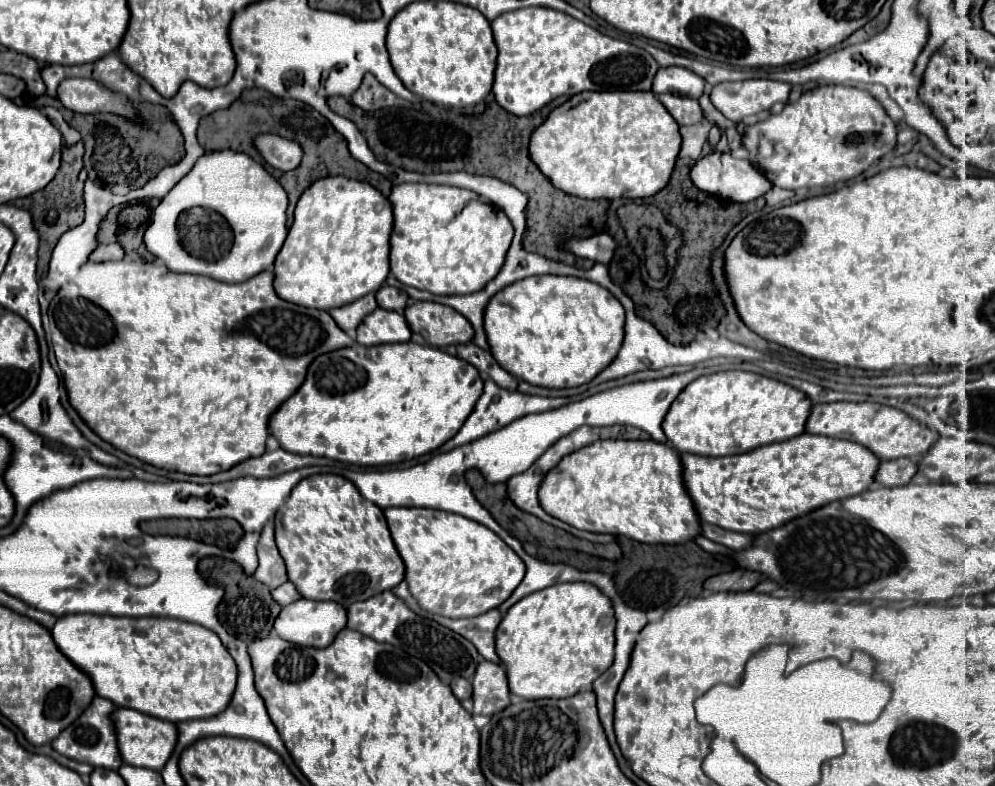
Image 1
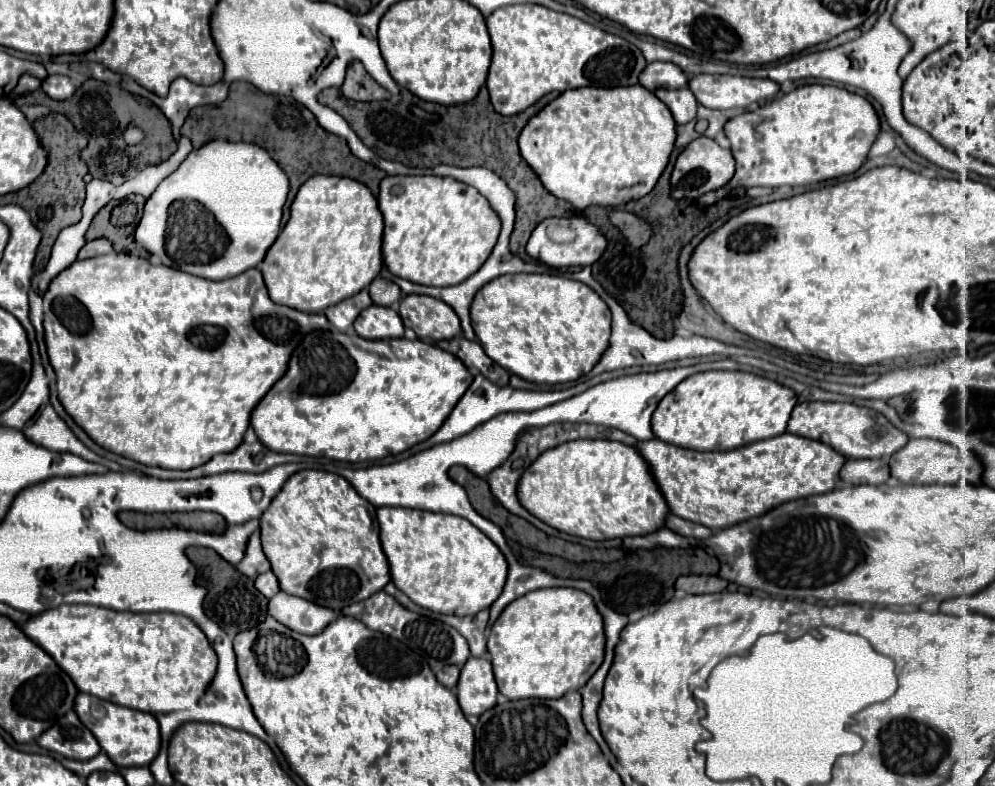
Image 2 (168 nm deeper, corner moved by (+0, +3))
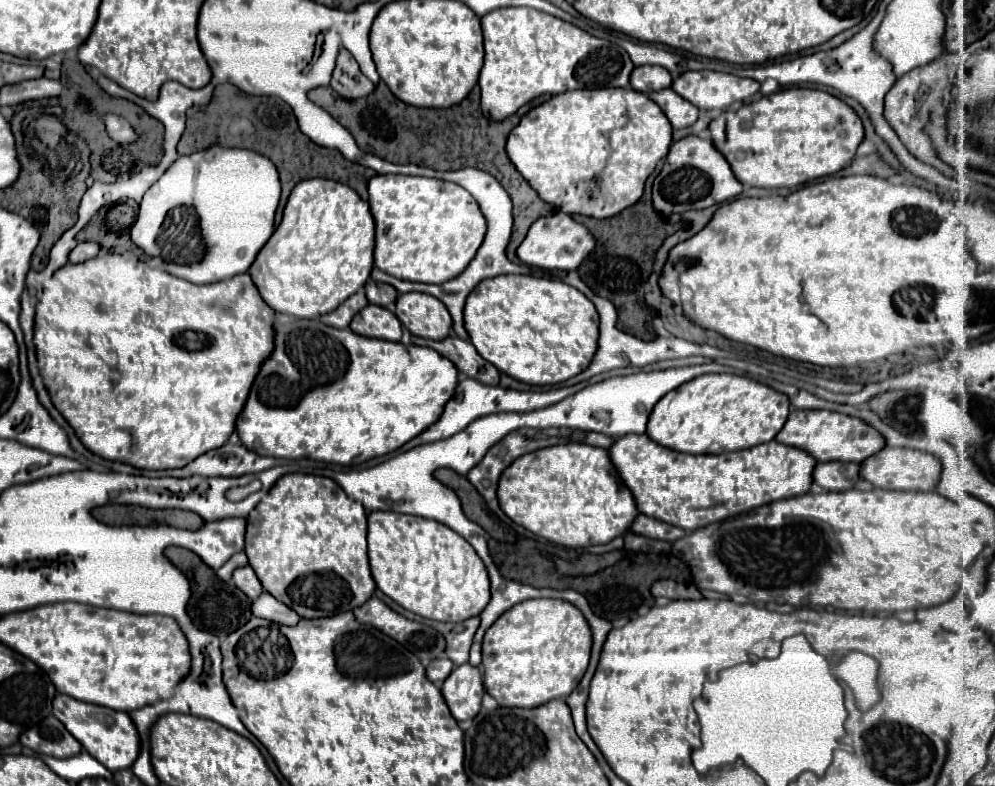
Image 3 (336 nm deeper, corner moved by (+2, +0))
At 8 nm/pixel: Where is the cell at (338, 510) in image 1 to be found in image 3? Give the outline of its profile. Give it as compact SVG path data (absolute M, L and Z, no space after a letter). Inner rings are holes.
M287 473L283 475L259 501L259 505L247 517L245 553L249 565L259 577L263 589L277 601L291 607L299 617L317 619L331 617L341 611L353 611L363 605L373 591L375 581L369 571L367 557L367 515L363 505L351 501L341 487L327 477Z

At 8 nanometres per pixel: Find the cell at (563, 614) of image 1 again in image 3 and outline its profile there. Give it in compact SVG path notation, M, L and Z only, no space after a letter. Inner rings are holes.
M529 599L511 607L483 637L483 687L501 707L531 709L551 699L565 699L581 681L591 653L591 629L579 609L559 599Z

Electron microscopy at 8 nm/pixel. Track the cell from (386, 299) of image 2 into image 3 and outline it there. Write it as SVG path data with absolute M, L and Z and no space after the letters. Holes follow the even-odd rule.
M369 279L365 283L365 295L369 299L369 303L373 305L381 305L381 307L391 307L397 299L397 291L387 285L387 283L377 283L373 279Z

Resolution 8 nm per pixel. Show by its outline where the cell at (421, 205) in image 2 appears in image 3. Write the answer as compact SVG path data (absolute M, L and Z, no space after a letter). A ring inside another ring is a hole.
M373 175L367 183L369 209L375 219L375 267L419 283L445 283L475 257L487 225L479 205L459 185L409 175Z

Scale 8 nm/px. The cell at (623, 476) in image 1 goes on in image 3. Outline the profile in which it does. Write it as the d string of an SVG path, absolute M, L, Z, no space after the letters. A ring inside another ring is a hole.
M565 443L525 453L499 477L499 507L517 525L537 537L571 549L609 543L629 531L639 515L631 491L623 485L605 449Z

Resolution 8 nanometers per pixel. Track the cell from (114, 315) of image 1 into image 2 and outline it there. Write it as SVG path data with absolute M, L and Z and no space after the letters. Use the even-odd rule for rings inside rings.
M105 254L95 256L89 260L77 260L67 270L63 270L53 282L49 284L49 290L43 296L43 308L45 308L45 342L47 342L47 354L49 362L55 368L57 374L57 388L59 388L59 400L67 414L103 448L121 454L125 458L131 458L135 462L147 464L147 466L159 466L169 470L189 470L203 466L209 462L209 458L217 454L225 454L229 450L235 450L249 428L251 412L255 410L257 402L273 388L273 382L285 374L289 364L289 354L297 348L299 336L303 338L309 334L309 330L329 330L329 320L323 312L301 312L289 306L275 304L269 298L267 286L263 282L261 270L253 268L245 274L239 274L235 278L227 280L205 280L199 276L191 276L187 272L167 268L167 266L153 266L147 260L139 256L129 254Z

